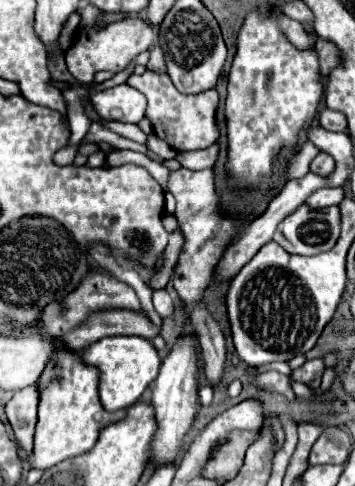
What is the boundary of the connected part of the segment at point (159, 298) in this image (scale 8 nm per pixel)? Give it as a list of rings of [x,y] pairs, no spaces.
[[[160,288],[160,290],[154,292],[152,302],[154,302],[154,310],[156,310],[162,318],[168,318],[168,316],[174,314],[174,302],[172,302],[170,294],[168,294],[164,288]]]

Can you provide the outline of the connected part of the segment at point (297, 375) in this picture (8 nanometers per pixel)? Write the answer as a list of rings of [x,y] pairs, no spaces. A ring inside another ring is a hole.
[[[314,358],[314,360],[306,360],[300,368],[292,370],[290,380],[292,382],[312,382],[316,378],[320,378],[324,374],[326,366],[324,366],[324,358]]]

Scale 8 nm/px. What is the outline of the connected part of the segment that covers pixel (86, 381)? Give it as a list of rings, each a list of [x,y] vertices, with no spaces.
[[[50,336],[50,340],[54,344],[54,350],[38,380],[40,400],[32,452],[32,466],[40,470],[48,470],[66,458],[88,452],[106,426],[126,416],[126,410],[106,412],[102,408],[98,393],[100,370],[82,360],[82,350],[70,350],[54,336]]]

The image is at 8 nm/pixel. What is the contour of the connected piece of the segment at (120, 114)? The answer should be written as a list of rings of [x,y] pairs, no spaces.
[[[120,84],[94,94],[92,104],[96,112],[106,120],[138,124],[144,118],[148,100],[144,100],[144,94],[140,90],[128,84]]]

